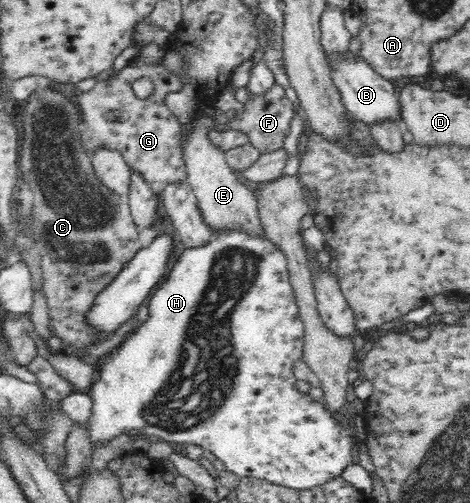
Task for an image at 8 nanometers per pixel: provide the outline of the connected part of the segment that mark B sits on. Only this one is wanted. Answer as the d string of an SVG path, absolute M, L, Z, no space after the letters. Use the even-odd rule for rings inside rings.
M325 49L325 64L329 68L329 81L340 96L341 103L348 112L371 127L374 121L380 119L396 119L400 122L397 92L390 81L377 75L376 71L366 63L366 60L354 52L329 53Z

